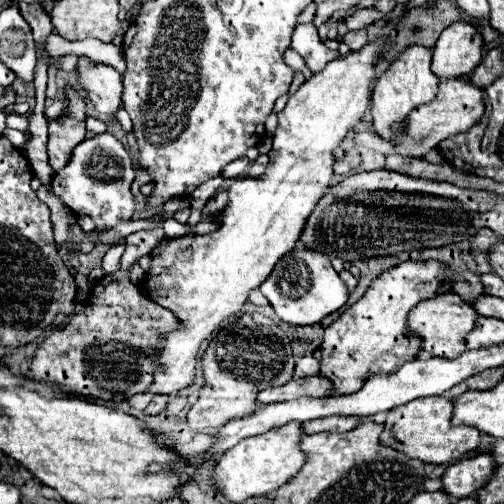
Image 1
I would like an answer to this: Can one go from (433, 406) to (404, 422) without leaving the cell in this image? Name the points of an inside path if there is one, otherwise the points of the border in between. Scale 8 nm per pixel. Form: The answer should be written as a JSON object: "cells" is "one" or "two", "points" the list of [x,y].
{"cells":"one","points":[[416,413]]}

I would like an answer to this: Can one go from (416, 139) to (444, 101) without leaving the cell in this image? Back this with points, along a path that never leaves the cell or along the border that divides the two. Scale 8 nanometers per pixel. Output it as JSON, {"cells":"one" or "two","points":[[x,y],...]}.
{"cells":"one","points":[[425,116]]}

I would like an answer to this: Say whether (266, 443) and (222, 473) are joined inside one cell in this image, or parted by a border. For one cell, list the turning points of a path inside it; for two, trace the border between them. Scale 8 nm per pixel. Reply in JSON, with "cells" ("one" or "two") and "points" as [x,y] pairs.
{"cells":"one","points":[[252,470]]}

